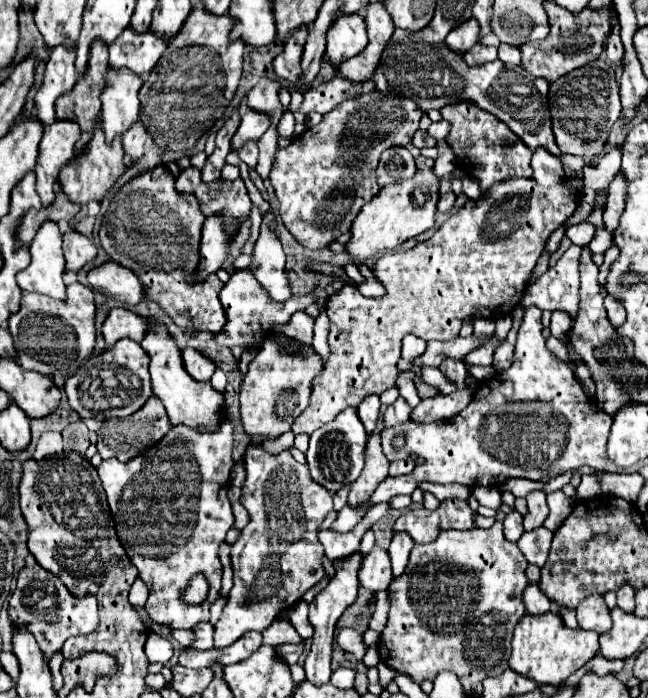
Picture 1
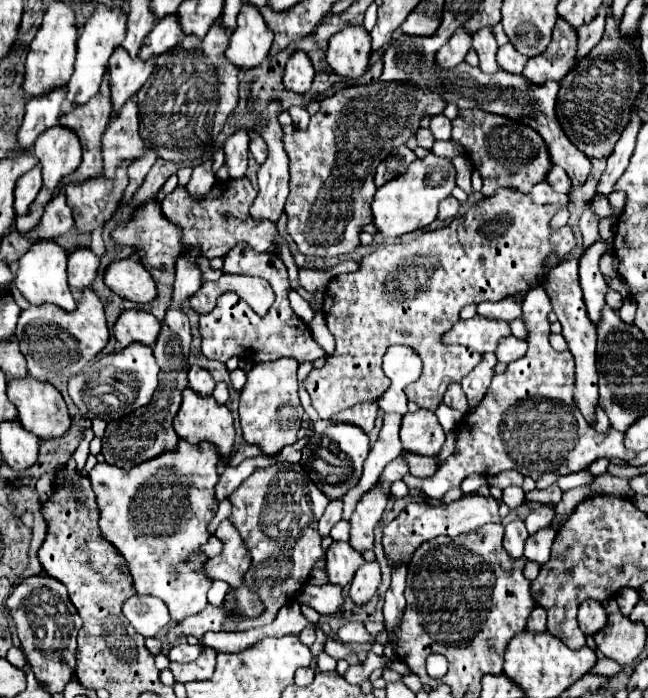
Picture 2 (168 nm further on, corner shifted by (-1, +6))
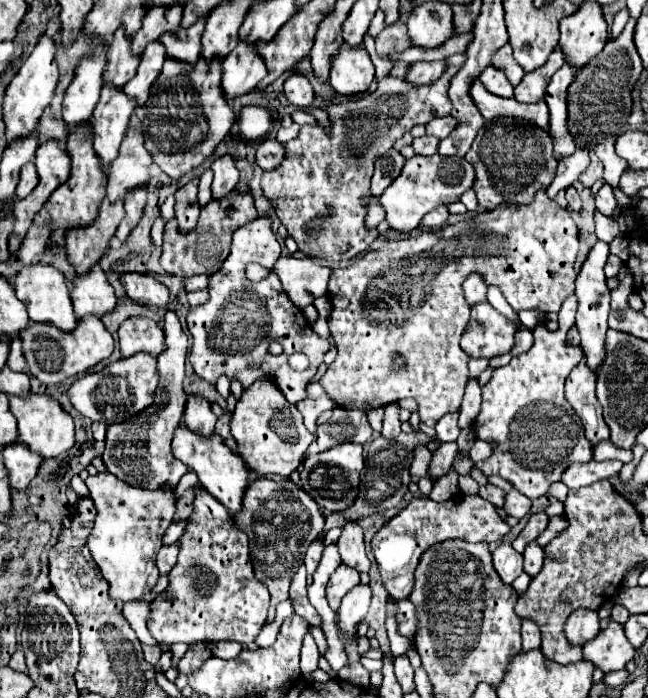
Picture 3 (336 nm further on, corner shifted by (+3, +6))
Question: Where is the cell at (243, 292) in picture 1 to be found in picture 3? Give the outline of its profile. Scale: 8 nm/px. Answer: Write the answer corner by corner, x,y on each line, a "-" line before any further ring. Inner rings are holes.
264,213
234,231
232,249
224,261
224,267
216,271
216,275
210,275
210,301
206,305
192,307
188,313
188,329
194,337
190,361
194,371
208,383
216,383
216,379
224,373
228,377
238,377
244,389
262,375
272,373
278,379
276,385
284,397
290,403
298,403
306,399
306,385
316,375
316,369
328,351
328,343
312,331
302,311
292,307
288,295
284,295
284,289
280,287
280,279
274,273
268,273
268,277
258,283
246,279
244,269
248,263
258,263
266,269
272,269
278,257
280,243
276,241
276,235
270,227
270,215
-
270,339
276,339
284,347
282,357
272,357
268,353
-
294,353
306,355
310,359
310,367
304,371
292,369
288,365
288,357

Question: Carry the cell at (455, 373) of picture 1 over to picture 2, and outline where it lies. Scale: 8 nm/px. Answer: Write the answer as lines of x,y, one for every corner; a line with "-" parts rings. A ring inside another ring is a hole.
452,383
452,387
448,387
448,391
444,395
444,403
452,409
462,411
462,413
468,411
468,401
466,401
466,395
464,395
460,383

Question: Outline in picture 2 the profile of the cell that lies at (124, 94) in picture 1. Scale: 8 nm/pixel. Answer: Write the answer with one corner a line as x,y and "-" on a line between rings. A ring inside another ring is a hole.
132,101
120,109
120,115
116,115
116,119
112,119
112,123
108,125
108,131
104,133
104,177
116,179
116,169
122,163
142,157
144,149
146,149
144,141
138,135
138,109
136,109
136,103

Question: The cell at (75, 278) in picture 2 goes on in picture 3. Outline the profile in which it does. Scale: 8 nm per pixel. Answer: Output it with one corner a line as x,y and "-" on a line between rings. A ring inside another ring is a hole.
98,263
96,267
92,267
92,271
88,271
88,275
76,275
72,279
70,299
74,303
74,313
78,319
82,319
84,315
104,315
112,311
118,301

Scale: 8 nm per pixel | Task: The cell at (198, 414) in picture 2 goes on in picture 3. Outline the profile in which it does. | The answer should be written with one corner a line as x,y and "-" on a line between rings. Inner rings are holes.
180,423
180,427
176,427
176,435
172,439
172,453
176,459
180,459
188,469
192,469
198,475
200,485
210,495
220,499
220,503
224,507
228,507
230,513
240,511
242,495
248,485
248,469
246,469
244,459
240,459
236,453
232,453
224,445
224,439
218,433
212,433
210,437
198,437
194,431
184,427
184,423

